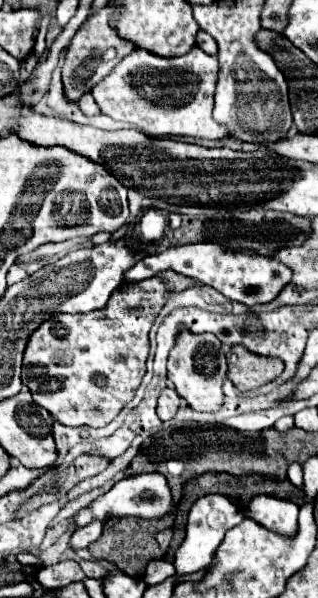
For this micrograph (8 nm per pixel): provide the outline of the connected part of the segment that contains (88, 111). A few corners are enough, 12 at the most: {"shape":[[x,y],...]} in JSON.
{"shape":[[86,93],[78,107],[84,115],[100,115],[100,107]]}

